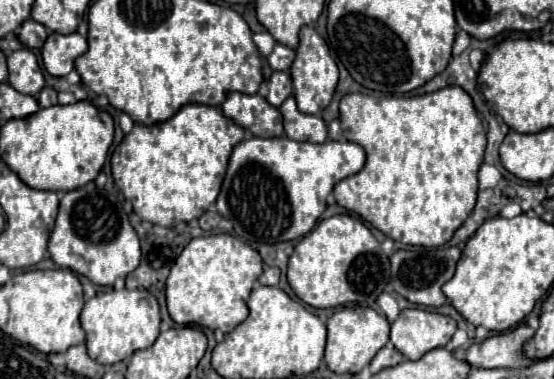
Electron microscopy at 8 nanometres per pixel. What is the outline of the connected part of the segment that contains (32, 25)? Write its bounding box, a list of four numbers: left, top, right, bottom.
[19,18,49,50]

